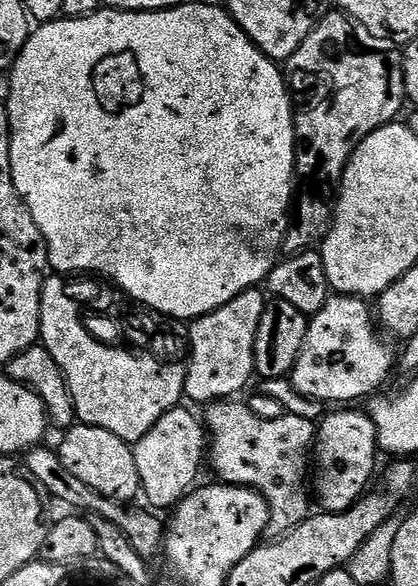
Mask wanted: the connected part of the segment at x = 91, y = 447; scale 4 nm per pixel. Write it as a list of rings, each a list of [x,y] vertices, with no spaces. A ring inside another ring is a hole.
[[[74,423],[73,427],[64,433],[65,436],[59,445],[61,461],[71,474],[76,474],[91,490],[99,490],[112,500],[133,502],[141,492],[139,470],[135,470],[133,449],[123,438],[115,438],[111,430],[99,430],[90,424]],[[137,496],[137,497],[136,497]]]

